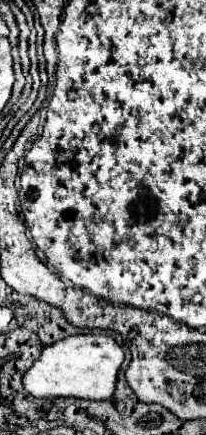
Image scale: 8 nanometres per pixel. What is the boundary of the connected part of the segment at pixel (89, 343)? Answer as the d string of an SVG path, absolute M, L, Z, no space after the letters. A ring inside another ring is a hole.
M74 334L42 348L40 358L22 376L24 388L36 398L74 396L84 400L108 400L116 388L118 368L124 352L106 334Z

